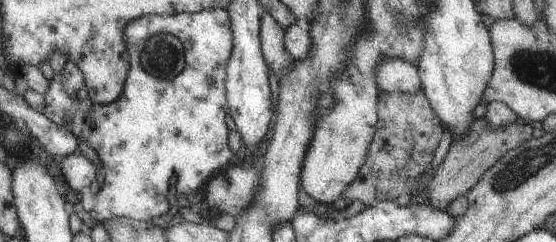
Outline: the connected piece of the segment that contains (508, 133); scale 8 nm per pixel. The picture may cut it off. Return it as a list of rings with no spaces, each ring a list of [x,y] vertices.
[[[484,116],[477,118],[470,129],[470,134],[466,134],[464,138],[456,138],[451,142],[446,158],[437,168],[434,176],[430,178],[428,193],[428,202],[434,208],[446,210],[450,206],[450,202],[456,200],[458,196],[466,196],[470,188],[474,188],[480,177],[513,148],[520,146],[526,140],[530,140],[530,126],[522,126],[512,122],[510,126],[506,124],[504,128],[490,128],[484,120]]]

